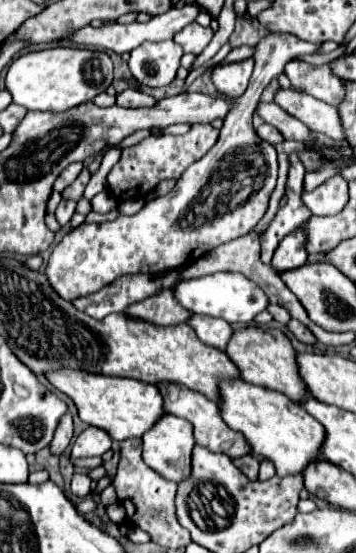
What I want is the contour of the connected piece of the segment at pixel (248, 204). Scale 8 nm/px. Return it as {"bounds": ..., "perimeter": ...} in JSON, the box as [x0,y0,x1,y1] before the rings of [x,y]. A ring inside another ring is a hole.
{"bounds":[45,31,315,301],"perimeter":[[[269,31],[255,47],[255,55],[253,55],[255,71],[251,75],[247,91],[241,97],[229,101],[231,109],[229,109],[229,115],[225,117],[217,143],[205,153],[205,157],[201,157],[197,163],[193,163],[189,169],[185,169],[185,175],[179,177],[173,191],[169,191],[165,197],[157,197],[157,199],[145,203],[145,207],[135,215],[117,217],[115,221],[99,223],[99,225],[83,223],[61,239],[61,243],[53,249],[49,263],[45,267],[45,275],[51,283],[51,287],[57,291],[57,295],[73,301],[77,297],[85,297],[93,291],[99,291],[101,287],[105,287],[119,275],[133,275],[133,273],[157,275],[161,271],[183,267],[185,263],[193,263],[201,255],[207,255],[209,251],[213,251],[213,247],[249,233],[259,223],[259,219],[265,215],[267,201],[269,201],[269,197],[275,189],[275,181],[277,181],[277,151],[273,145],[269,145],[257,137],[257,133],[253,131],[253,125],[251,125],[251,115],[261,97],[261,91],[265,89],[265,85],[271,79],[275,79],[279,73],[283,73],[285,63],[289,59],[293,59],[295,55],[309,55],[313,51],[315,51],[313,43],[295,39],[295,35],[277,35],[275,31]]]}

